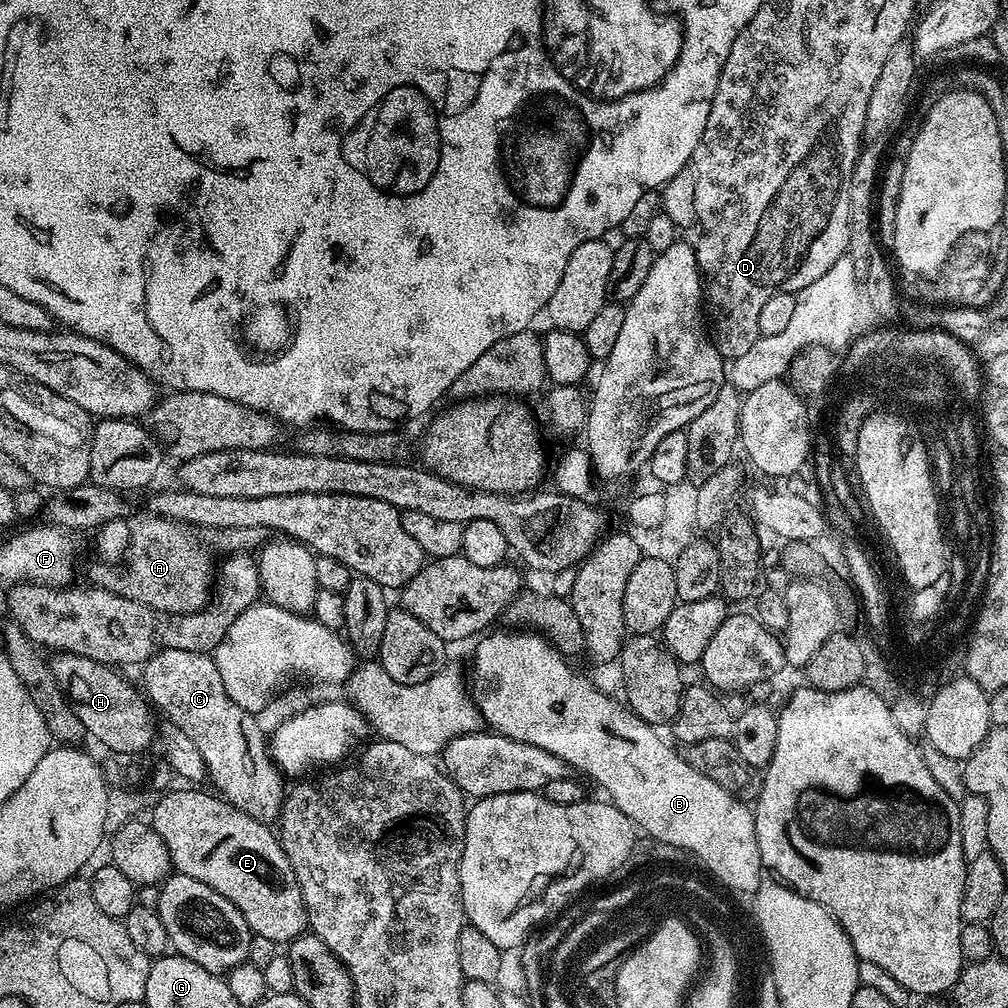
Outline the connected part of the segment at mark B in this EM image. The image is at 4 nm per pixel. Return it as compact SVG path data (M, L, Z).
M489 631L475 641L472 676L470 672L472 703L491 731L548 750L575 771L577 768L581 777L592 776L593 782L604 788L603 795L625 812L644 836L656 833L665 842L696 851L698 858L703 858L706 866L711 866L728 886L744 891L756 884L756 817L745 801L729 794L718 782L710 782L706 774L698 774L679 751L675 752L656 733L659 731L653 725L635 716L619 699L611 700L606 693L599 692L582 673L575 672L568 665L569 657L554 648L539 631L496 631Z

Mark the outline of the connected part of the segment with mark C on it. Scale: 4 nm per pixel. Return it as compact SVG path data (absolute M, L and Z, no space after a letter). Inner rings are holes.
M162 650L144 663L142 672L144 672L142 691L145 697L159 711L161 708L164 711L163 715L175 722L182 730L182 734L186 734L190 742L198 746L198 754L202 754L202 762L206 762L207 779L210 784L212 780L211 787L229 804L242 810L250 818L271 825L279 817L280 807L284 805L285 777L272 760L266 732L260 729L260 724L256 721L259 719L253 713L242 710L242 706L235 704L230 694L226 694L226 686L222 686L222 674L218 674L215 659L206 652Z

